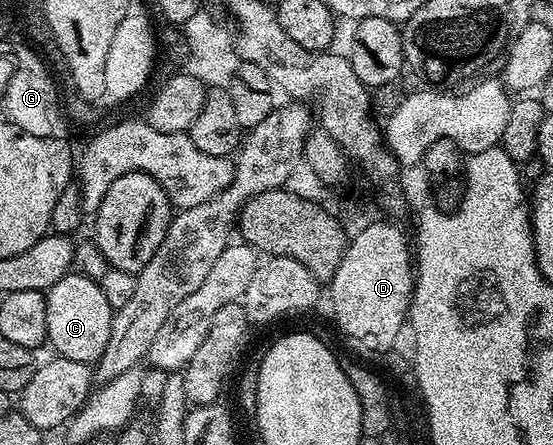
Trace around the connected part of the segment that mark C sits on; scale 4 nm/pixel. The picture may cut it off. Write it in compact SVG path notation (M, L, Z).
M71 271L66 274L64 279L60 279L60 283L56 283L51 289L46 290L46 310L48 311L48 331L46 332L46 339L49 348L54 348L53 352L59 357L67 357L68 359L76 359L76 363L84 363L85 365L93 366L100 359L100 355L104 355L104 347L108 344L108 335L112 335L112 319L116 310L110 306L108 299L104 299L104 291L101 284L92 278L86 278L84 274Z

